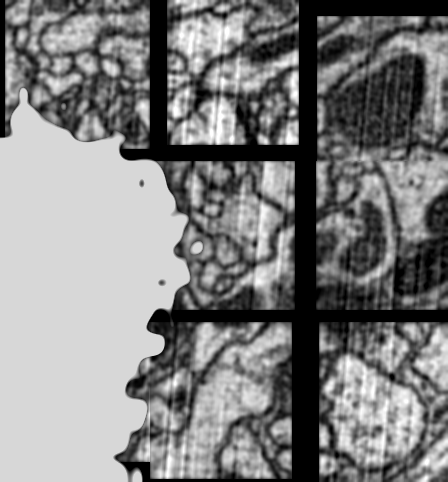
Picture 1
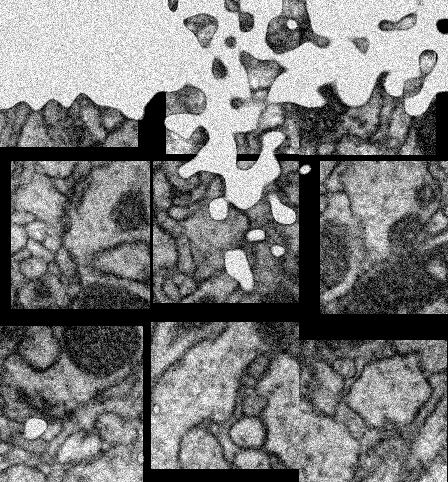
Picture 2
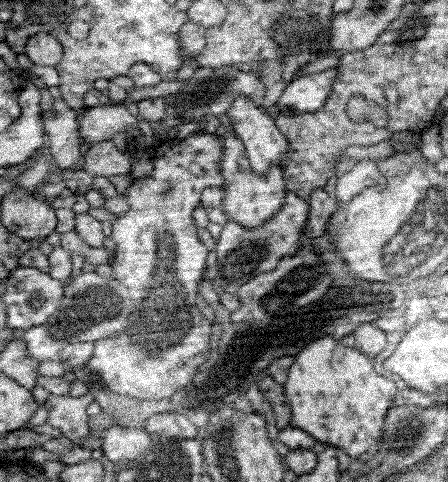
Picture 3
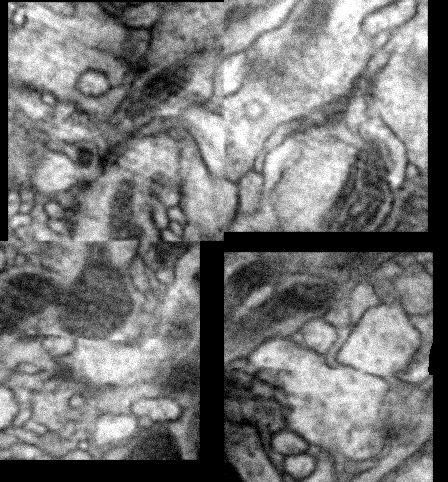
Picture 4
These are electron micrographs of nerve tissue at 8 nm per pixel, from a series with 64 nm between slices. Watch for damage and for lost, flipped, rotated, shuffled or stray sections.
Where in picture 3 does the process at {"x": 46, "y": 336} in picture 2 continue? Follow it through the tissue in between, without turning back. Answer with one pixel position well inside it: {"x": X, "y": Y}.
{"x": 77, "y": 355}

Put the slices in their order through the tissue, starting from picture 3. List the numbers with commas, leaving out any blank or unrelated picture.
3, 4, 1, 2

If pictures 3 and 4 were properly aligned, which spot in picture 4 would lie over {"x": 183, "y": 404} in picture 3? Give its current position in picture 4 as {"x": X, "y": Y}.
{"x": 165, "y": 387}

